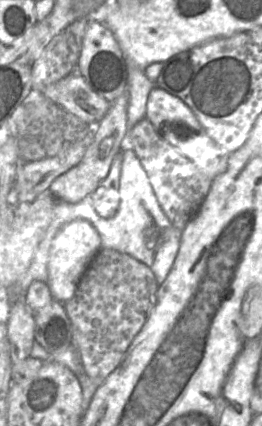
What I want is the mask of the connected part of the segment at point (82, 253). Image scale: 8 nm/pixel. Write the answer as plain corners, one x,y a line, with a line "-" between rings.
78,219
65,224
55,235
49,249
48,280
54,299
65,303
73,297
77,284
94,253
100,247
100,235
86,220

